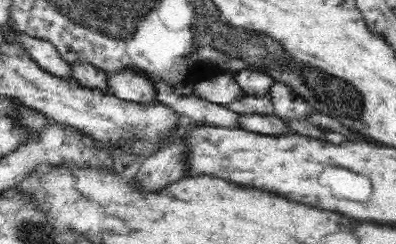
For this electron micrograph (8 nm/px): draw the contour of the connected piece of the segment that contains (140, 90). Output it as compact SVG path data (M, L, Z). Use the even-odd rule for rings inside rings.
M120 68L106 72L106 86L118 98L149 102L155 100L154 85L151 76L135 68Z

